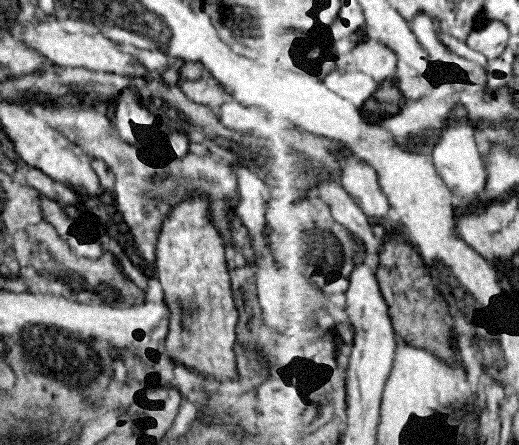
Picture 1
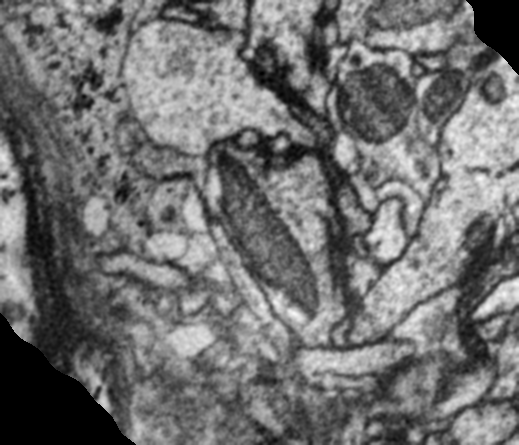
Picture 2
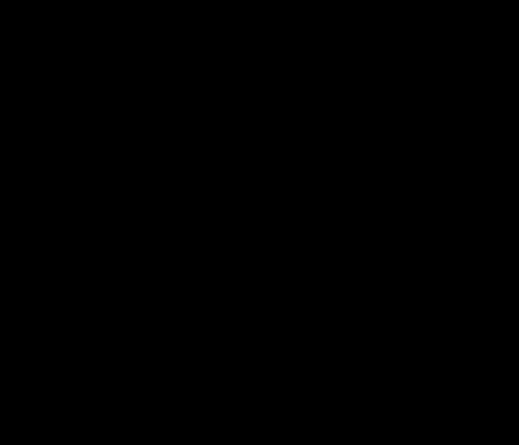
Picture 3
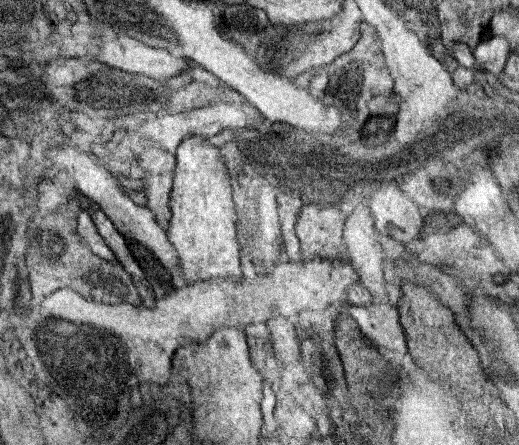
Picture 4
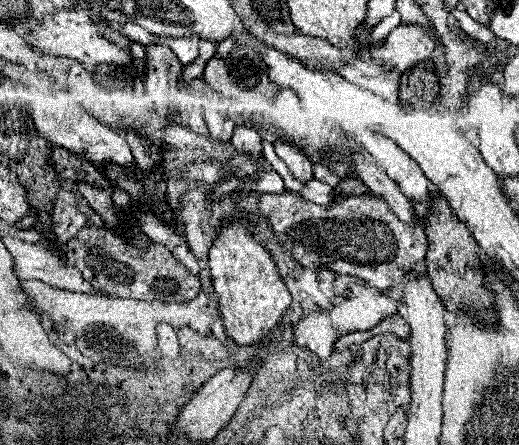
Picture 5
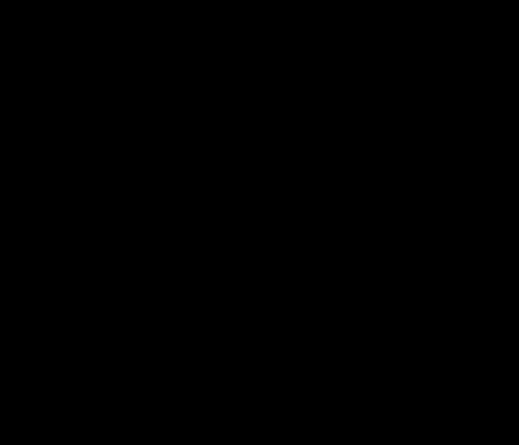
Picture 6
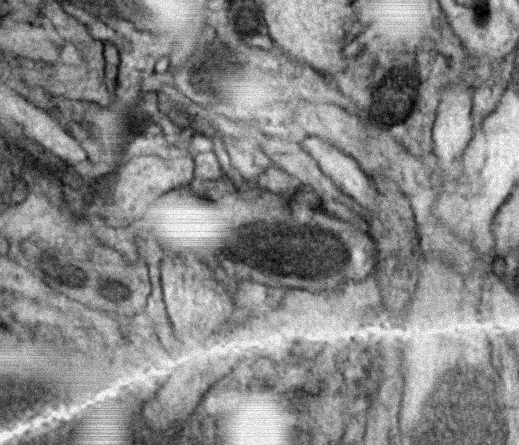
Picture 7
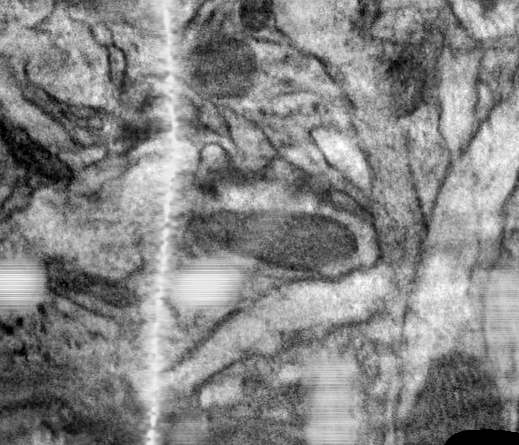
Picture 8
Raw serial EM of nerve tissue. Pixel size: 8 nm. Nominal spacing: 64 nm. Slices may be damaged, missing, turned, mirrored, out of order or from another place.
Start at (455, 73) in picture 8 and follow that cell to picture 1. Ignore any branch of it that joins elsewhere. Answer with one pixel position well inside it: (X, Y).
(456, 158)

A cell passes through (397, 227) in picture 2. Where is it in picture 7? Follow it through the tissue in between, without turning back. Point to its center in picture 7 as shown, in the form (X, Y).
(343, 169)

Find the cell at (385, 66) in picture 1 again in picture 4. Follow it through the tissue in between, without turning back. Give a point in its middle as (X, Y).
(353, 85)

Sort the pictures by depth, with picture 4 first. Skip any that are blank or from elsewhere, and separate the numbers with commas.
4, 1, 5, 7, 8, 2

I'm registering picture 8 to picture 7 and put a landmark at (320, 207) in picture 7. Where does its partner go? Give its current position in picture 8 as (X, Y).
(326, 199)

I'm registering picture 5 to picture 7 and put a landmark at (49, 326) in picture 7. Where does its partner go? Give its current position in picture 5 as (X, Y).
(101, 324)

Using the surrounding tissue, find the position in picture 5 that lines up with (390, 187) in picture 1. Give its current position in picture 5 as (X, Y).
(439, 179)

